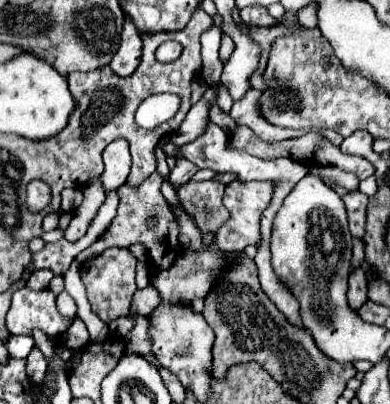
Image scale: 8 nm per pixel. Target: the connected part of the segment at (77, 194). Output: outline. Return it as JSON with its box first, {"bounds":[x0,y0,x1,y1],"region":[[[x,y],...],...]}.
{"bounds":[61,189,83,213],"region":[[[63,189],[61,193],[61,211],[71,213],[83,201],[83,189]]]}

